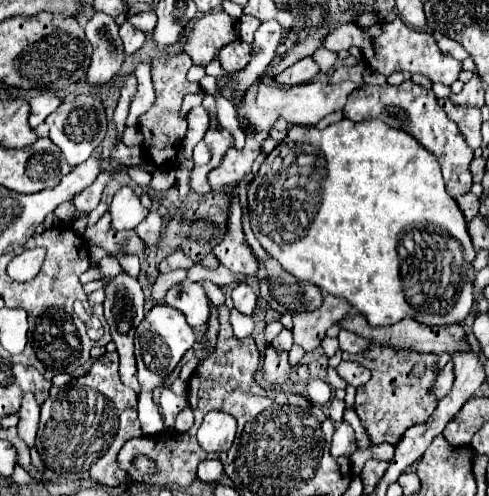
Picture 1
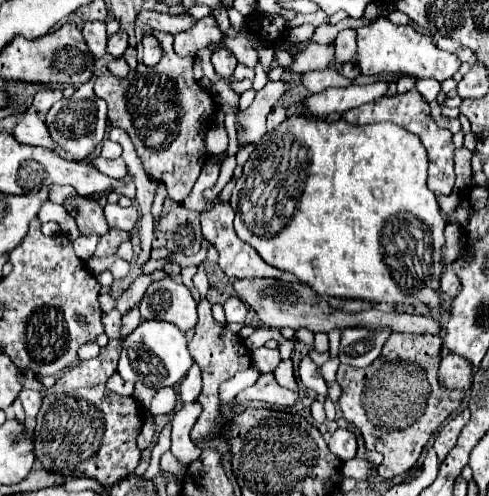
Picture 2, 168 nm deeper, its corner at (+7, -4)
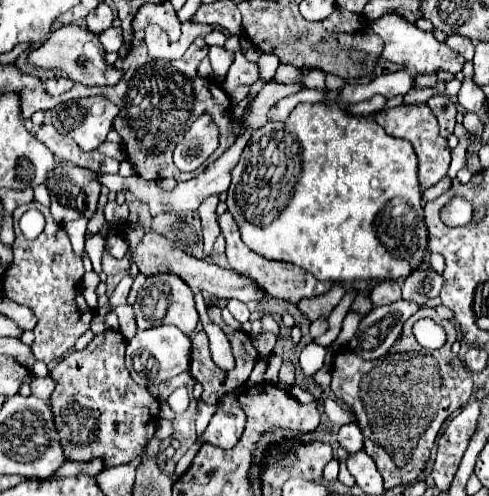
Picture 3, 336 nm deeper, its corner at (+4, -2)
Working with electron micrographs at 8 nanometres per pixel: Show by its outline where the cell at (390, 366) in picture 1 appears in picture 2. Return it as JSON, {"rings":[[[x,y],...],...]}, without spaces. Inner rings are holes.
{"rings":[[[393,332],[383,346],[383,354],[369,364],[367,368],[351,368],[341,364],[337,370],[337,384],[341,386],[339,406],[347,422],[355,424],[363,434],[365,448],[377,450],[383,454],[383,462],[379,466],[379,476],[383,480],[397,478],[399,474],[409,472],[429,438],[437,432],[437,428],[461,406],[465,392],[443,388],[437,380],[437,368],[441,362],[443,338],[439,334],[401,334]]]}

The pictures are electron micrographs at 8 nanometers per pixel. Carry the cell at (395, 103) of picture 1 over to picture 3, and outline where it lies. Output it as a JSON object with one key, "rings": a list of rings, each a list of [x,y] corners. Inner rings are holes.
{"rings":[[[400,104],[396,108],[378,110],[376,114],[372,114],[372,118],[390,136],[404,138],[404,140],[408,140],[414,146],[414,150],[418,154],[418,178],[420,178],[420,184],[424,188],[430,188],[430,186],[438,184],[448,174],[448,166],[450,166],[448,140],[440,136],[440,128],[436,124],[436,116],[432,116],[432,110],[428,108],[428,104]]]}

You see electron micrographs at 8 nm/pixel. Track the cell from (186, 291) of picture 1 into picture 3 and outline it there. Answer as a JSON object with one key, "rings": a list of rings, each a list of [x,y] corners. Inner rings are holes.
{"rings":[[[154,274],[146,278],[144,288],[138,292],[138,302],[134,304],[134,314],[140,330],[154,328],[164,324],[174,324],[178,326],[184,334],[190,334],[196,330],[198,324],[198,312],[194,308],[194,294],[190,286],[176,274]]]}

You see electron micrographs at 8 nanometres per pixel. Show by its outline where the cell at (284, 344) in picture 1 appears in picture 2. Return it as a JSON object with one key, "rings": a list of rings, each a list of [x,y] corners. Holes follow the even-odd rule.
{"rings":[[[257,348],[255,352],[253,352],[253,362],[255,362],[255,366],[257,366],[257,370],[261,372],[261,374],[265,374],[265,372],[273,372],[275,370],[275,366],[279,364],[279,350],[269,350],[269,348]]]}

